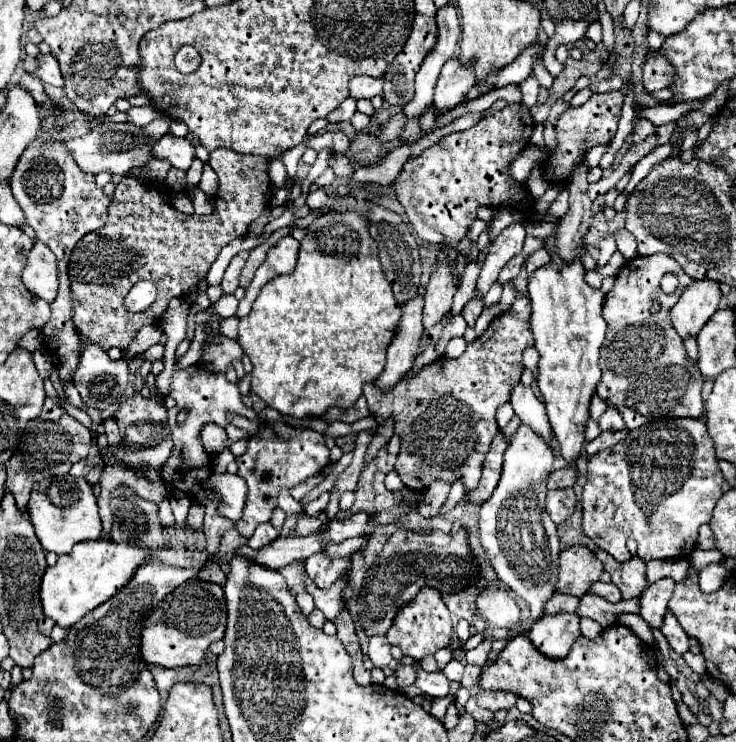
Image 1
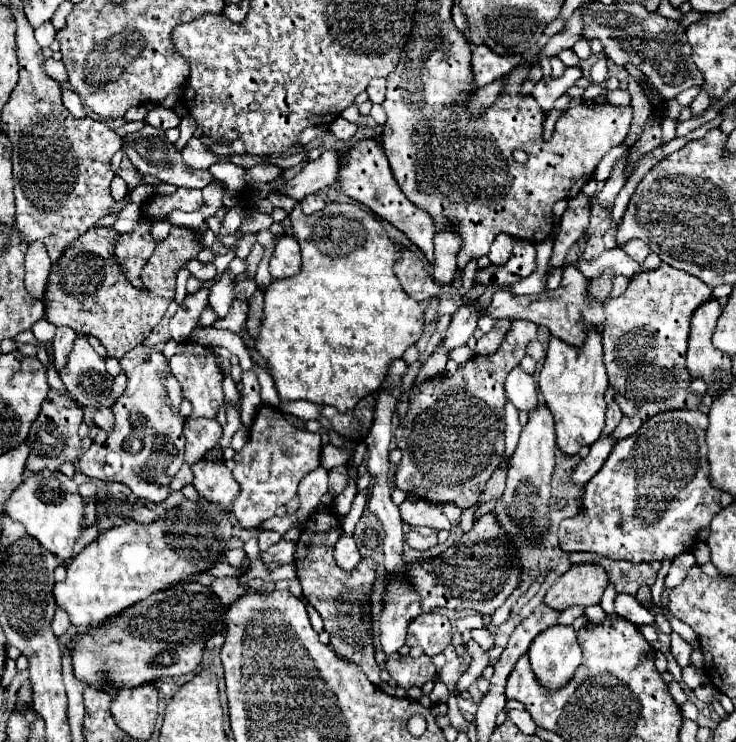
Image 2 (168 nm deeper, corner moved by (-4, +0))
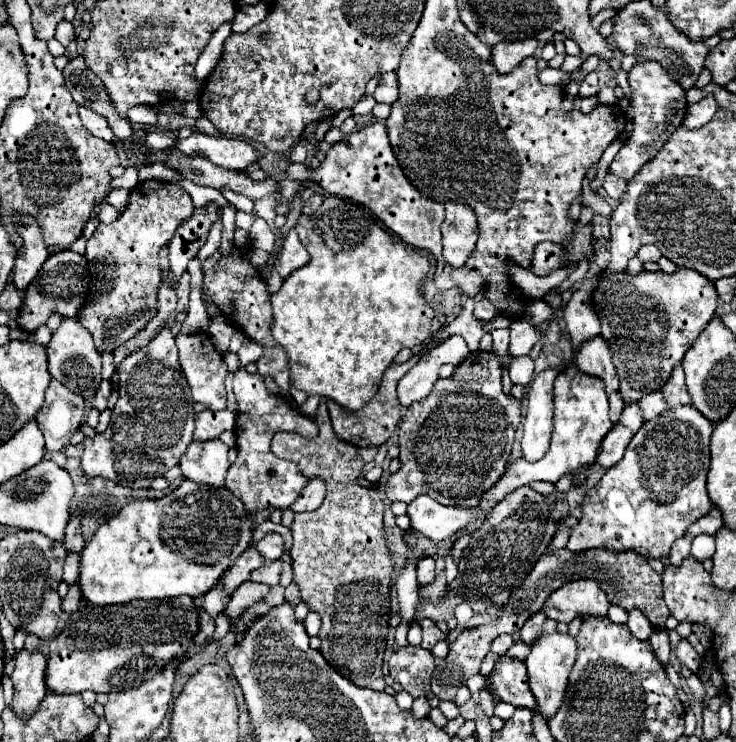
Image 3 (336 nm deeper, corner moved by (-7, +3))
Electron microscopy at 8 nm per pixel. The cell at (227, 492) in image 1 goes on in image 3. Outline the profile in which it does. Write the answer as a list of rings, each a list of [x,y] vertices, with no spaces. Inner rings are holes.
[[[218,438],[206,442],[194,440],[180,458],[180,470],[184,478],[216,488],[224,488],[224,476],[228,468],[228,446]]]

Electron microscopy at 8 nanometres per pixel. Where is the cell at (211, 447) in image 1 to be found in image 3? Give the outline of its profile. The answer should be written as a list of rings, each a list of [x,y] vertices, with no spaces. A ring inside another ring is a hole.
[[[220,410],[217,412],[198,412],[196,414],[196,430],[194,430],[194,440],[212,440],[218,438],[224,431],[235,429],[236,413],[230,410]]]

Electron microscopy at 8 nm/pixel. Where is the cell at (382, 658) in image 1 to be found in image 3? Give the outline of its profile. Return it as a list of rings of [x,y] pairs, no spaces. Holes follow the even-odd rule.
[[[408,560],[406,568],[402,570],[402,574],[398,576],[396,584],[396,594],[398,594],[398,602],[400,602],[400,614],[402,620],[412,622],[416,618],[416,610],[422,602],[420,594],[418,594],[418,582],[416,582],[416,562]]]

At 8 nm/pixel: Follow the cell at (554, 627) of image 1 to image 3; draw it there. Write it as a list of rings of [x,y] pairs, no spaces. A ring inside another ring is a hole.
[[[550,634],[550,636],[542,636],[532,652],[526,658],[526,666],[528,666],[528,682],[530,682],[530,690],[536,698],[536,708],[534,712],[544,718],[550,720],[562,706],[564,694],[566,694],[566,684],[568,684],[568,674],[572,670],[572,662],[576,662],[576,642],[572,636],[568,634]]]

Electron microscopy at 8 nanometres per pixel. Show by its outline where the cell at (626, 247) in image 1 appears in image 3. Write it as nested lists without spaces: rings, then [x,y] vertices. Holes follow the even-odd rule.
[[[642,246],[638,252],[638,258],[642,262],[658,262],[660,256],[662,256],[662,252],[656,246]]]

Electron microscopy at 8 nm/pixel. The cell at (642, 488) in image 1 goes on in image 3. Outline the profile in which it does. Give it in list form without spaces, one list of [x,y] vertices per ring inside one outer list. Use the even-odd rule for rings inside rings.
[[[676,406],[648,420],[628,444],[624,458],[586,492],[582,518],[572,528],[566,548],[572,552],[590,548],[634,550],[656,560],[668,556],[672,542],[684,536],[686,528],[712,508],[706,492],[712,428],[692,406]]]

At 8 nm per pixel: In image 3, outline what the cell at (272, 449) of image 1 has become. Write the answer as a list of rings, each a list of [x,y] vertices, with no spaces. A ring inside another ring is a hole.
[[[238,368],[234,372],[234,396],[238,402],[238,414],[236,414],[236,450],[238,458],[230,466],[226,474],[226,488],[238,496],[244,506],[254,512],[258,508],[288,508],[304,490],[308,480],[300,472],[298,464],[288,460],[278,460],[270,450],[270,440],[276,432],[292,430],[306,438],[314,438],[318,434],[318,428],[312,418],[296,412],[290,408],[290,404],[278,396],[272,394],[264,378],[260,374],[248,374],[246,368]]]

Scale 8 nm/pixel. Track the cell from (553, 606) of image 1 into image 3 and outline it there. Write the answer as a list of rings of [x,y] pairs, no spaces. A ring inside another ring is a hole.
[[[536,612],[536,616],[532,616],[532,618],[522,626],[520,638],[522,638],[524,642],[532,642],[532,640],[538,636],[538,632],[542,630],[544,620],[546,620],[546,616],[544,616],[542,612]]]

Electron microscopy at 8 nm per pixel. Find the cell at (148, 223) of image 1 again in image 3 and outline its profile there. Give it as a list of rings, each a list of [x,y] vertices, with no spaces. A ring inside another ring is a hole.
[[[56,252],[52,254],[44,266],[40,268],[40,272],[36,274],[36,278],[28,284],[26,292],[24,292],[24,300],[20,306],[20,314],[16,318],[16,324],[24,330],[24,332],[34,332],[38,326],[46,324],[48,316],[58,312],[64,318],[76,318],[76,312],[82,308],[84,298],[88,296],[88,262],[84,260],[82,254],[76,252]]]

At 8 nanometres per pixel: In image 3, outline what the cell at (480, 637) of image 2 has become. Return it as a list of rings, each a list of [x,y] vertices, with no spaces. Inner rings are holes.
[[[500,634],[500,636],[492,642],[492,652],[494,652],[494,654],[506,654],[512,644],[514,644],[514,638],[512,638],[510,634]]]

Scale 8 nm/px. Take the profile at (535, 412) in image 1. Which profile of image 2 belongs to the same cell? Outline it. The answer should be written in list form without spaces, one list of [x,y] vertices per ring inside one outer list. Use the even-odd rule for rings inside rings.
[[[515,367],[505,381],[505,391],[509,401],[519,409],[519,411],[535,411],[539,405],[537,399],[537,387],[535,387],[535,379],[531,375],[527,375],[521,367]]]

